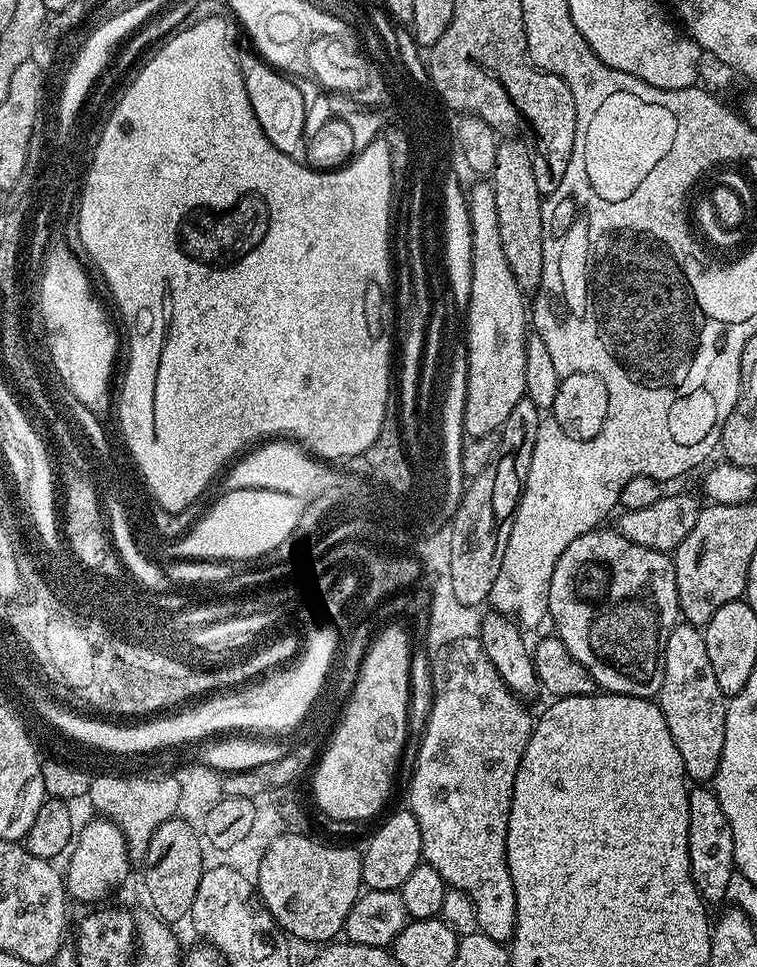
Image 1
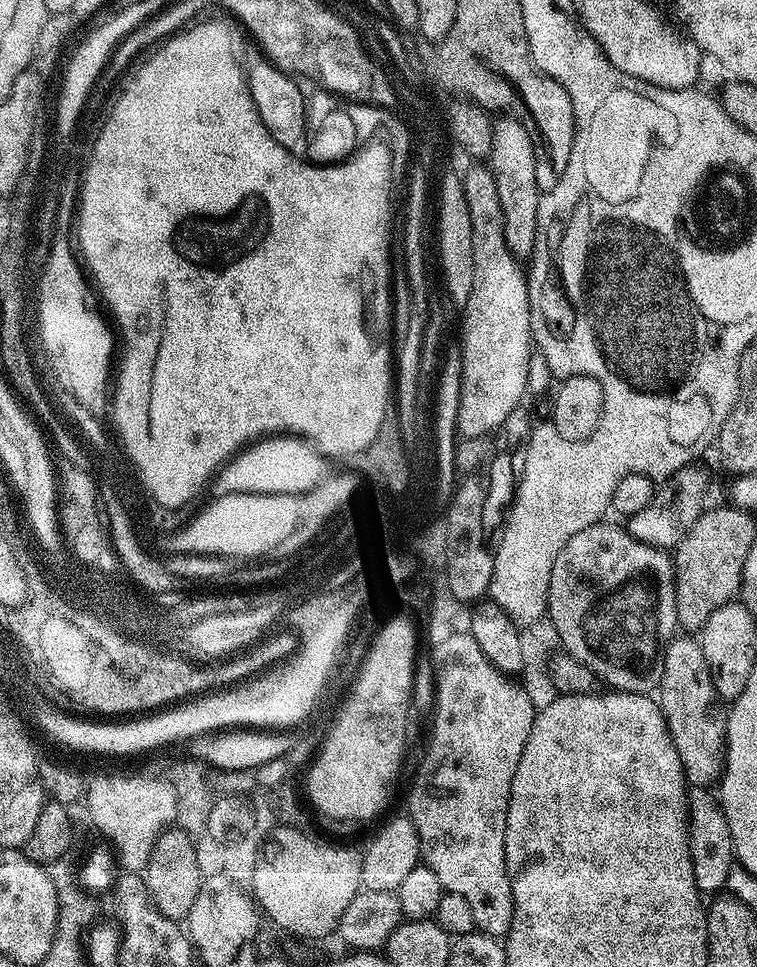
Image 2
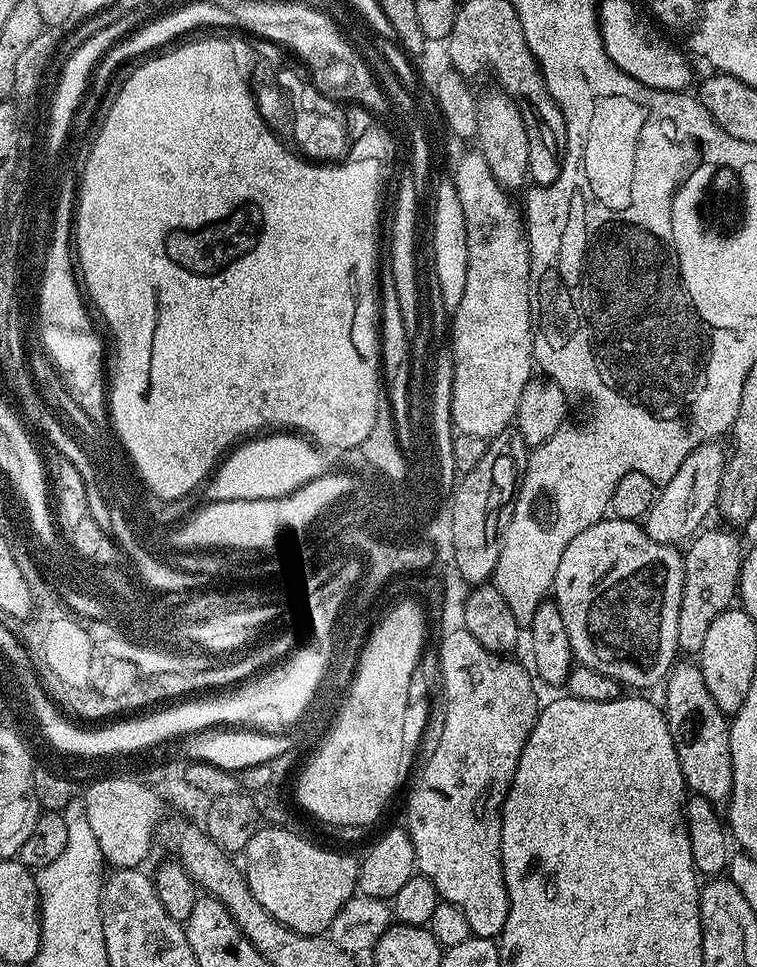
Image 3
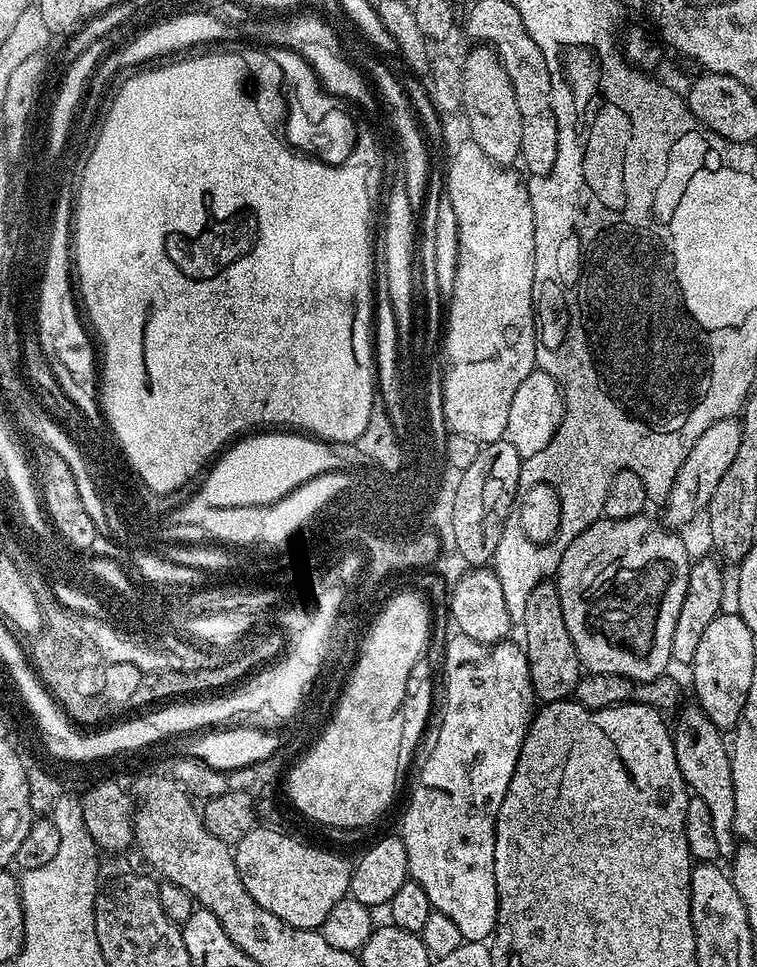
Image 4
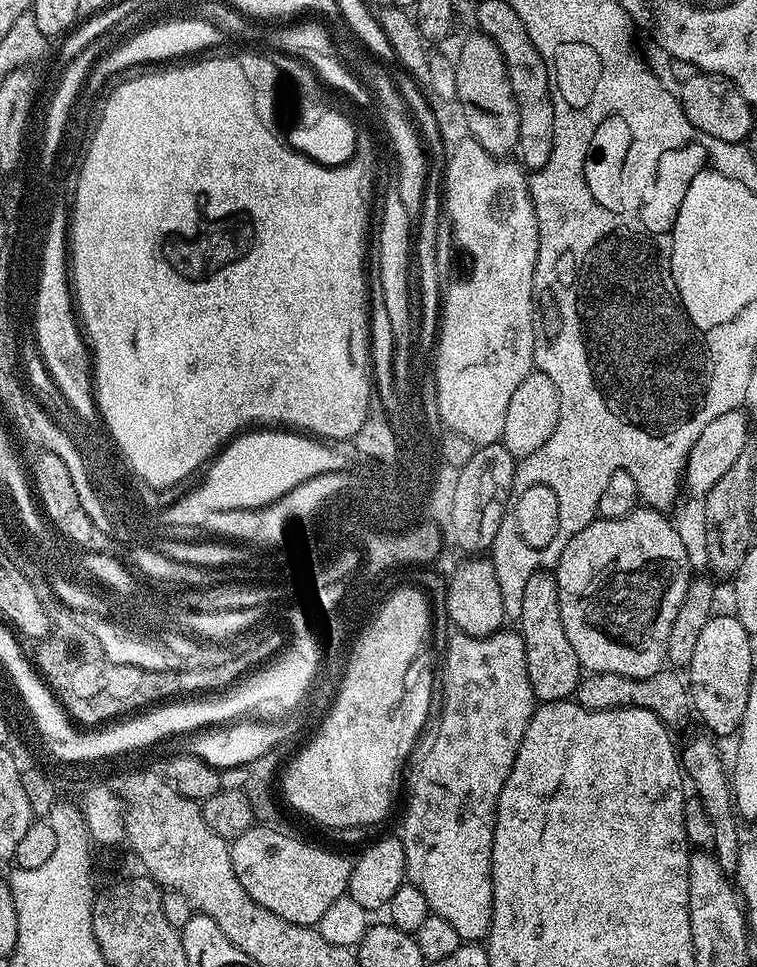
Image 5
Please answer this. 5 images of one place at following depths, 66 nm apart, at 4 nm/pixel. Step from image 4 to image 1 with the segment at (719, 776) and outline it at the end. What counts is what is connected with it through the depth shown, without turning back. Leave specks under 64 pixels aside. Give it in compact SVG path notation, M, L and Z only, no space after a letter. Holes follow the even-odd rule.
M680 622L669 636L667 633L662 644L662 675L658 703L660 713L666 718L666 726L670 726L670 738L674 738L674 746L678 746L678 754L682 754L685 777L692 782L711 781L724 759L728 706L725 694L718 686L718 678L714 678L714 666L710 666L710 654L706 654L704 633L699 627Z

